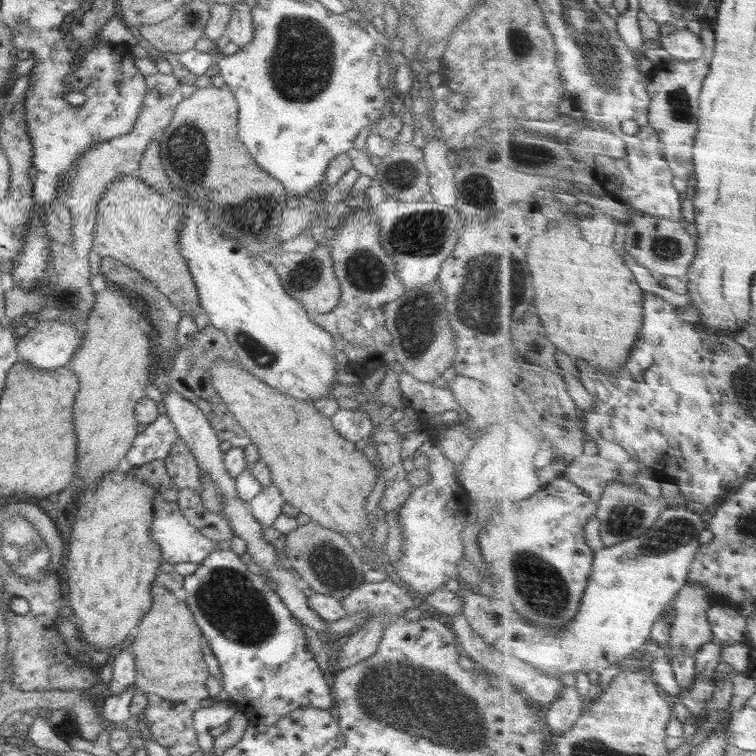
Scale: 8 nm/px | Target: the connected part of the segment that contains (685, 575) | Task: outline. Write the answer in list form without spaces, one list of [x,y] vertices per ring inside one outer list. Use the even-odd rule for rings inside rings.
[[[673,506],[666,510],[661,519],[640,538],[633,538],[616,546],[604,547],[596,551],[595,571],[583,598],[581,612],[577,619],[570,623],[570,628],[562,634],[548,634],[530,626],[530,622],[518,614],[512,600],[498,600],[488,589],[482,591],[463,586],[455,593],[461,598],[462,613],[470,626],[496,650],[504,650],[506,655],[512,651],[514,656],[546,674],[575,676],[578,672],[589,673],[592,670],[601,673],[608,670],[610,666],[620,665],[632,656],[640,654],[652,638],[654,625],[663,614],[672,612],[675,599],[689,582],[697,554],[703,547],[700,536],[706,529],[706,522],[698,512],[686,506]]]

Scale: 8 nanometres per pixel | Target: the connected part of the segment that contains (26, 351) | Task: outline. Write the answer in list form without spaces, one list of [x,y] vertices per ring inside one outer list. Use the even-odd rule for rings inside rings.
[[[69,322],[30,324],[27,334],[17,341],[18,361],[48,371],[67,367],[82,341],[82,327]]]

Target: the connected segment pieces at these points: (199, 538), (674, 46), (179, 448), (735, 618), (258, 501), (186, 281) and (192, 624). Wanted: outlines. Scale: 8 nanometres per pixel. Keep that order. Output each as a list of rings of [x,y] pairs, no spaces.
[[[160,490],[154,496],[154,518],[151,524],[150,536],[161,548],[164,562],[173,565],[185,562],[199,564],[211,552],[225,547],[224,544],[218,544],[211,538],[204,536],[197,528],[194,528],[189,520],[186,520],[185,515],[180,512],[177,502],[166,502]]]
[[[687,29],[677,31],[670,36],[661,36],[661,43],[672,57],[685,61],[696,60],[704,56],[709,56],[710,51],[702,42],[700,35]]]
[[[178,438],[178,442],[171,446],[170,452],[163,460],[168,476],[178,488],[191,488],[200,497],[201,471],[199,464],[189,446]]]
[[[714,604],[709,619],[715,632],[714,640],[724,646],[747,642],[749,621],[738,610],[724,604]]]
[[[271,484],[264,486],[259,494],[248,503],[254,518],[266,528],[272,527],[274,520],[280,516],[285,500],[278,488]]]
[[[130,174],[114,177],[114,180],[107,184],[105,193],[98,200],[97,208],[94,240],[89,254],[90,276],[100,273],[99,266],[104,257],[116,259],[146,277],[182,313],[186,313],[192,318],[195,318],[197,314],[204,313],[198,298],[196,283],[190,274],[186,259],[180,254],[179,228],[183,215],[182,205],[165,198],[165,195],[150,188],[150,185],[140,180],[138,176]]]
[[[162,584],[150,587],[152,606],[138,623],[138,634],[133,637],[130,653],[135,660],[135,686],[144,694],[155,694],[163,699],[185,703],[190,698],[209,698],[205,682],[208,665],[203,659],[203,632],[193,619],[185,601],[176,598]]]

